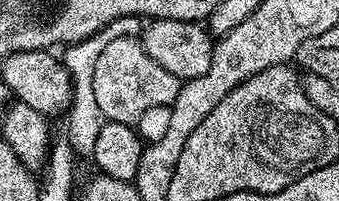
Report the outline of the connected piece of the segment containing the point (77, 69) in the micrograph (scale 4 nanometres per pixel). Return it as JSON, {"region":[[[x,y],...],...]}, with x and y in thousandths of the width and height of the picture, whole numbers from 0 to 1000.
{"region":[[[357,85],[324,124],[307,124],[274,184],[224,204],[218,224],[189,249],[186,318],[204,348],[204,388],[215,398],[215,498],[204,507],[204,537],[186,597],[192,597],[192,642],[204,657],[198,667],[204,736],[230,786],[271,786],[292,652],[304,652],[313,607],[304,552],[292,552],[292,512],[280,512],[280,313],[292,313],[292,274],[304,274],[304,249],[324,214],[339,214],[339,194],[354,184],[413,189],[419,164],[419,90]]]}

